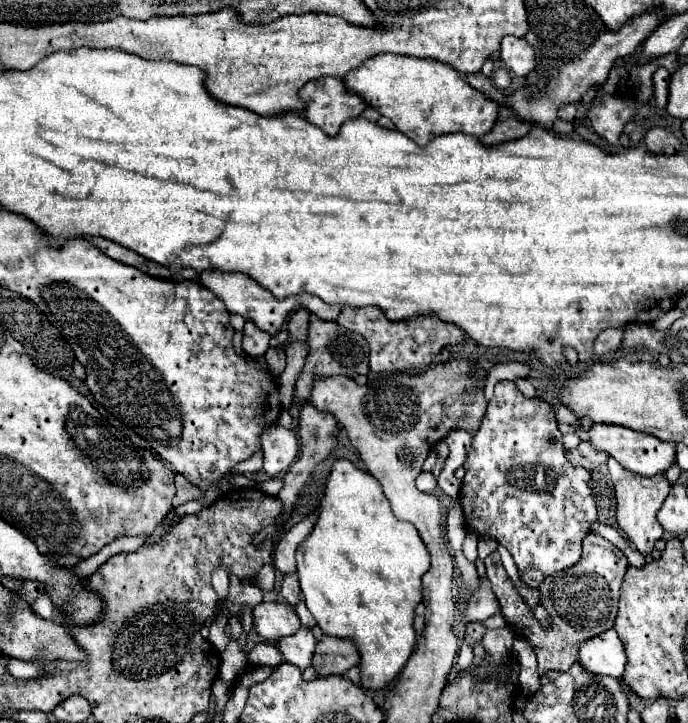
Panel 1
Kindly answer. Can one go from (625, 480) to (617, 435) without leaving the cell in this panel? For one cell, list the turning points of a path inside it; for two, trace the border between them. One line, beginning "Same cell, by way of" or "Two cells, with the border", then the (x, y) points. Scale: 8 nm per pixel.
Two cells, with the border (610, 457), (616, 459), (620, 465), (623, 465), (628, 471), (633, 471), (636, 475), (653, 477), (660, 473), (664, 474)

